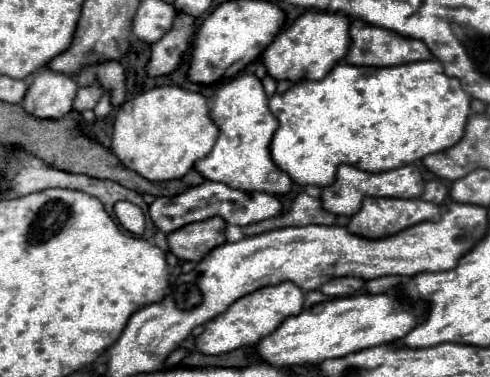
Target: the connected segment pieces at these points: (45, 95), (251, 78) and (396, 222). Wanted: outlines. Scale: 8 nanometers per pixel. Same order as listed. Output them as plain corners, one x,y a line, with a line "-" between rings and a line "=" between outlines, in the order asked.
42,67
30,85
22,107
28,107
32,115
40,115
42,119
60,119
60,115
72,111
76,91
78,83
72,75
=
242,73
222,85
212,97
210,117
220,127
220,137
212,151
194,165
206,179
220,181
242,191
264,191
270,195
284,195
290,191
292,181
288,173
280,171
270,157
270,141
278,127
278,119
270,113
262,81
254,73
=
366,197
362,203
362,209
350,217
348,223
348,231
362,235
362,237
370,237
370,239
380,239
380,237
388,237
394,235
406,227
412,227
416,223
422,221
438,221
440,219
440,207
422,199
394,199
394,197

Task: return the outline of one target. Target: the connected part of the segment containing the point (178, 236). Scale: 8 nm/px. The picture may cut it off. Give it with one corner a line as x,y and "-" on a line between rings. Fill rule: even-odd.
212,217
200,223
190,223
188,227
180,227
180,231
172,231
168,235
170,251
184,261
198,263
212,247
222,245
226,221
220,217

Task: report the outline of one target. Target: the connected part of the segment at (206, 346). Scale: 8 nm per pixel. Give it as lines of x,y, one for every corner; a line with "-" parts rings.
290,281
256,289
248,295
240,297
224,313
220,313
212,321
208,321
204,325
204,333
196,337
196,349
206,355
222,355
222,353
234,351
238,347
254,345
262,337
270,335
286,317
298,315
302,311
302,303
304,303
304,291

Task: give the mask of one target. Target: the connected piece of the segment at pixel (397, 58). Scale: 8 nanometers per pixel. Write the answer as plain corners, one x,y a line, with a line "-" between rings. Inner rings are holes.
354,19
354,21
352,21
350,35
352,35
352,47
350,47
348,55
346,55
346,61
352,63
352,65
388,67
388,65
402,65
402,63
410,63
410,61
432,59
432,53
430,53
430,49
426,47
424,41
402,37
402,35
390,31
390,29
370,25
370,23
364,23
364,21
360,21
360,19

